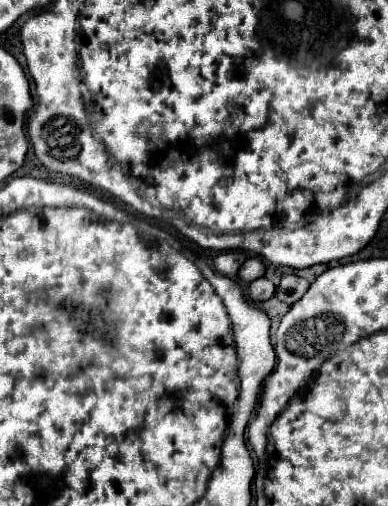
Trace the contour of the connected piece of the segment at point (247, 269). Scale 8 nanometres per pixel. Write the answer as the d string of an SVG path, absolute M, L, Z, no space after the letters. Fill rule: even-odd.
M248 258L248 260L242 264L238 276L240 276L244 282L252 282L252 280L264 276L264 272L266 272L266 266L262 264L260 258Z

